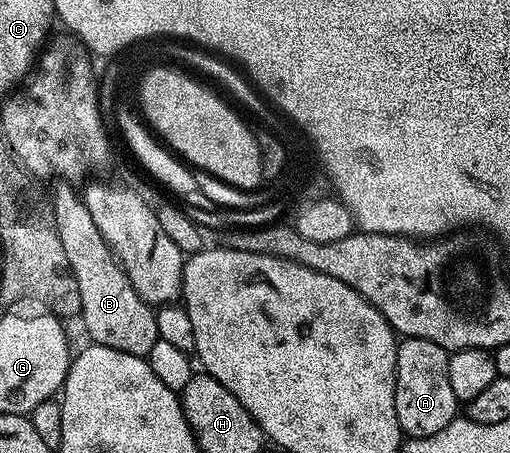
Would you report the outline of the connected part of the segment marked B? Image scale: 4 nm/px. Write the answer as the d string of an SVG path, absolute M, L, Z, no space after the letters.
M60 182L56 193L51 193L52 212L56 216L56 232L62 238L62 250L70 262L70 270L78 282L78 294L82 298L79 319L84 320L88 340L93 344L110 346L110 350L122 350L147 358L154 342L160 339L153 305L145 302L134 290L124 267L116 261L112 248L102 238L90 210L84 204L81 193L71 188L71 183Z

